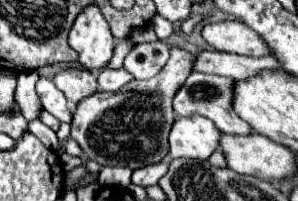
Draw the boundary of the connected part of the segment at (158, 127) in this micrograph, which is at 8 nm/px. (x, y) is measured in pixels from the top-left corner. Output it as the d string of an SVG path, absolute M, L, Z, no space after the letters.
M173 46L169 62L157 76L141 82L131 80L121 92L97 92L89 96L73 112L71 138L81 146L85 156L101 156L103 162L107 160L113 166L119 164L117 158L127 158L127 168L131 170L163 162L169 154L167 138L175 122L173 96L193 72L193 60L193 54Z

